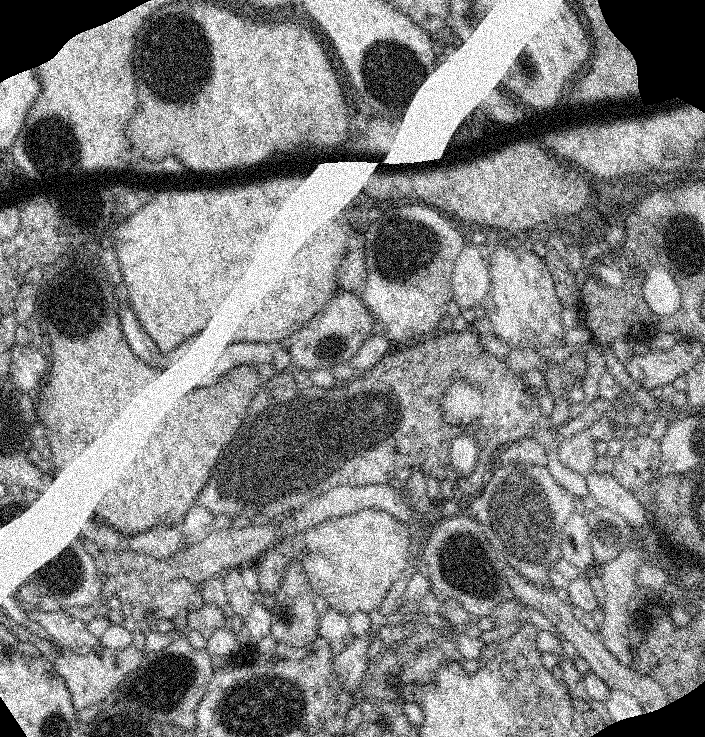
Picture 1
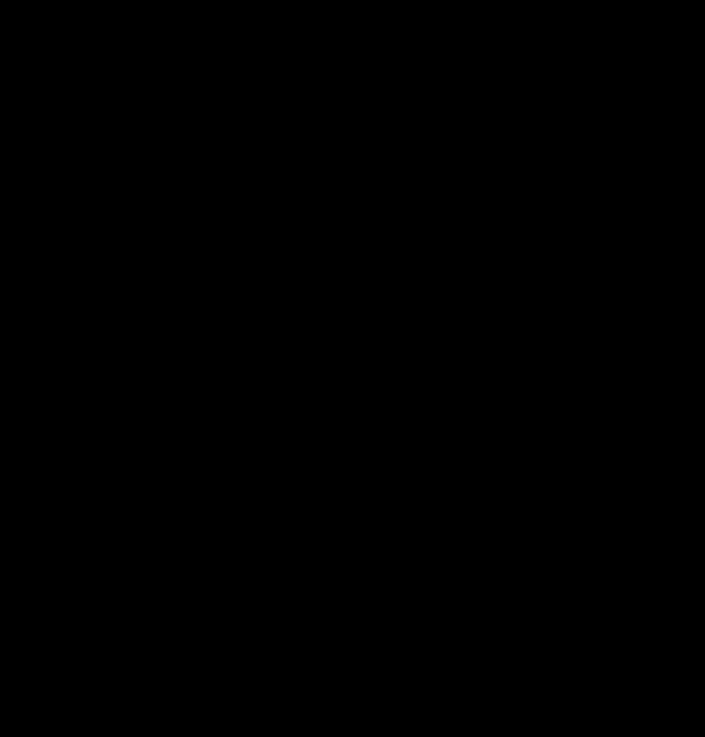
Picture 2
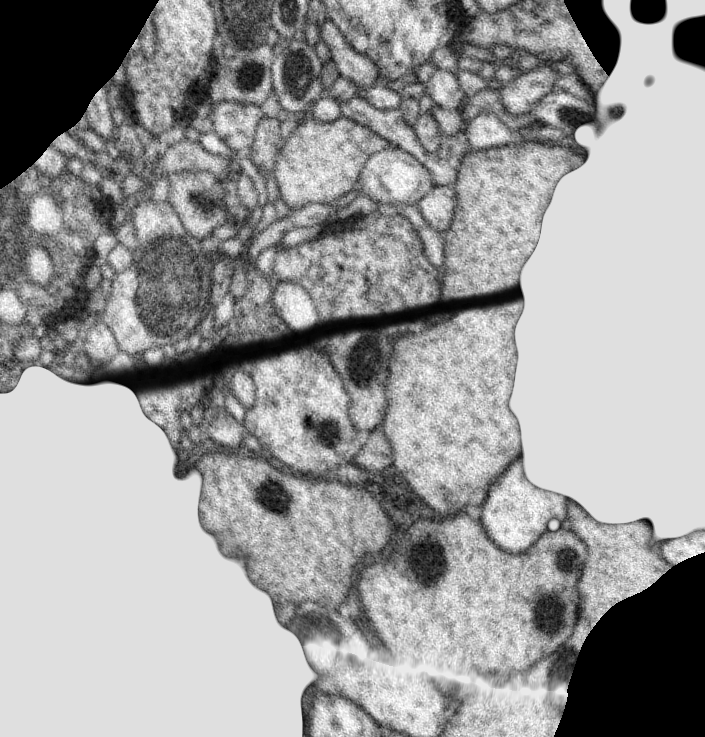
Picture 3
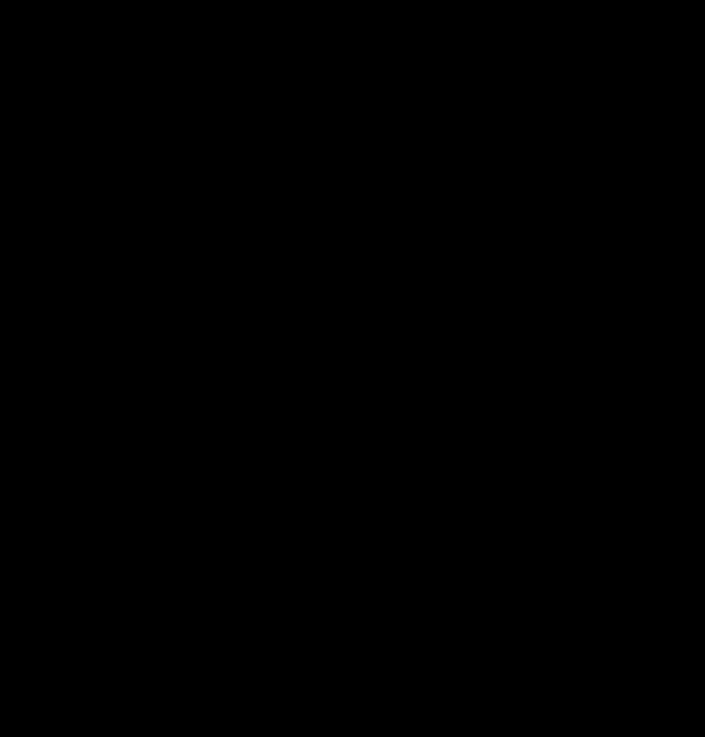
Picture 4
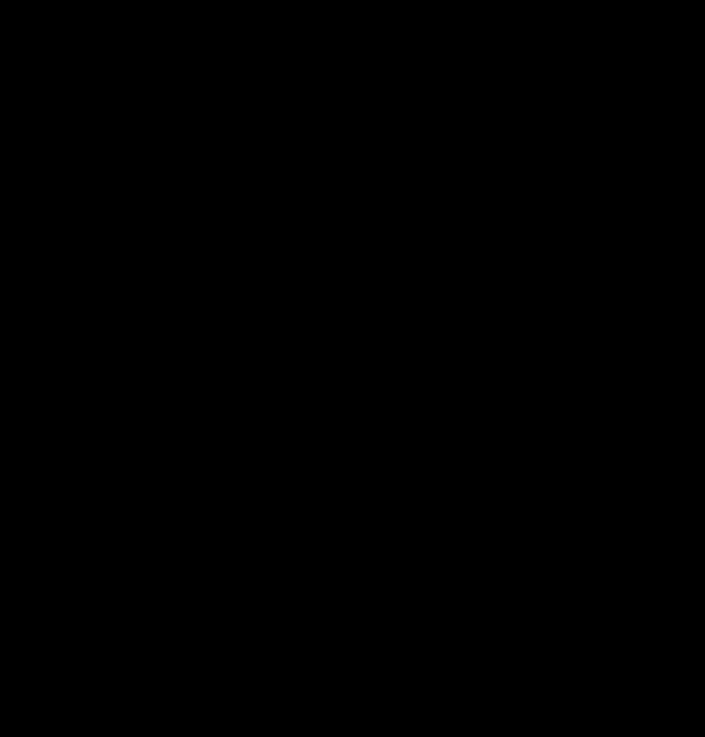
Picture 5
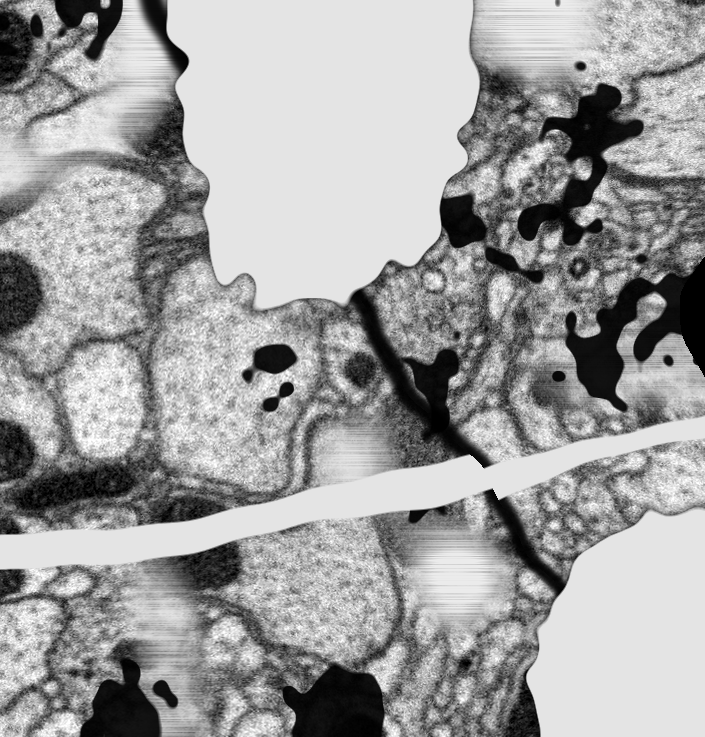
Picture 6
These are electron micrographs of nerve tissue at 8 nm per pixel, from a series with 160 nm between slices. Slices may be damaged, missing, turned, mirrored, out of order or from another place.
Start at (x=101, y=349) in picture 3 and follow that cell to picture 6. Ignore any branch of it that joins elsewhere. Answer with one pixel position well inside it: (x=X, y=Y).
(x=590, y=214)

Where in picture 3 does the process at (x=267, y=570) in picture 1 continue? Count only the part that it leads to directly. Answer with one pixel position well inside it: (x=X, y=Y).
(x=319, y=162)

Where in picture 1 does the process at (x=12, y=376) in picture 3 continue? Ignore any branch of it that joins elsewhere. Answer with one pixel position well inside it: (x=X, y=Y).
(x=635, y=466)

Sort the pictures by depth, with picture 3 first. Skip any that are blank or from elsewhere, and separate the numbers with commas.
3, 1, 6

